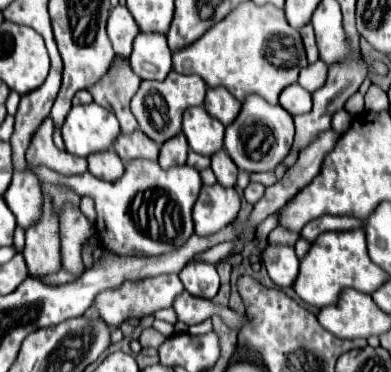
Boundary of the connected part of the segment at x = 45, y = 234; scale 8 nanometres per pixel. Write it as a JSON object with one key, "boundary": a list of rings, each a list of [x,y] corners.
{"boundary":[[[45,198],[47,216],[43,216],[43,224],[39,228],[25,230],[25,248],[23,256],[27,258],[29,276],[39,276],[47,272],[55,272],[61,266],[59,262],[59,222],[51,208],[51,202]]]}

